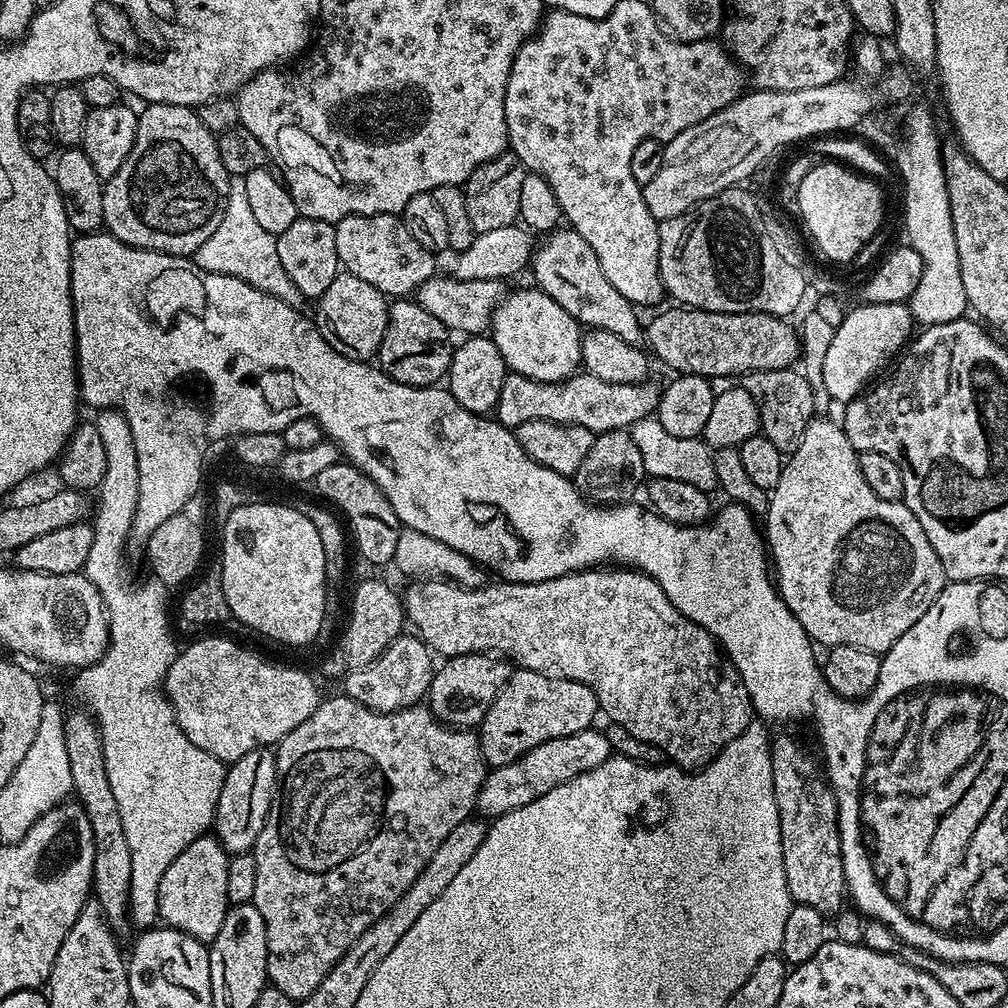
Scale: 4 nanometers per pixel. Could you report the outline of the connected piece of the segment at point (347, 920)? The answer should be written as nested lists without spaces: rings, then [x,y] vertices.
[[[337,694],[329,698],[321,699],[319,706],[314,710],[314,714],[310,714],[310,718],[306,718],[306,722],[302,722],[302,726],[298,726],[294,730],[290,730],[290,734],[286,734],[281,738],[276,753],[276,795],[272,797],[272,805],[268,811],[266,822],[262,826],[262,834],[258,834],[254,855],[256,857],[256,865],[258,866],[258,878],[254,885],[254,898],[252,905],[258,910],[258,914],[262,914],[262,922],[266,922],[266,942],[268,943],[268,978],[271,987],[282,990],[282,994],[286,994],[286,998],[297,1002],[306,999],[310,994],[314,994],[314,990],[318,990],[318,982],[322,982],[322,978],[326,978],[326,974],[330,974],[330,970],[342,958],[342,954],[346,954],[346,950],[350,950],[350,946],[359,936],[366,931],[376,920],[385,916],[389,910],[406,894],[406,890],[410,890],[410,886],[416,881],[420,872],[434,858],[434,852],[438,850],[438,846],[442,846],[442,838],[446,838],[446,834],[450,834],[450,830],[454,830],[454,826],[461,824],[463,820],[469,819],[473,815],[476,808],[476,799],[484,785],[484,777],[486,775],[486,765],[484,755],[480,749],[480,737],[475,731],[467,728],[453,728],[447,724],[440,723],[432,709],[427,706],[417,706],[415,708],[403,708],[397,712],[375,712],[366,706],[362,706],[358,702],[351,700],[349,696]]]

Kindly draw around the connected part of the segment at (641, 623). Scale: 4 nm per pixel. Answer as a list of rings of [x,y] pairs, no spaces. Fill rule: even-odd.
[[[612,570],[572,572],[569,576],[559,576],[553,580],[538,582],[537,584],[510,584],[507,582],[492,584],[492,582],[488,582],[483,588],[463,588],[462,585],[454,584],[451,580],[424,578],[419,582],[409,583],[412,585],[406,590],[403,589],[404,615],[407,623],[411,627],[412,624],[416,627],[413,628],[415,635],[419,636],[437,657],[461,656],[471,652],[496,653],[505,658],[510,658],[513,665],[529,668],[535,672],[559,674],[566,680],[577,680],[586,686],[590,686],[590,690],[594,690],[596,695],[599,711],[603,715],[605,712],[611,723],[630,730],[630,734],[634,734],[634,738],[638,738],[647,744],[653,744],[656,748],[661,748],[671,763],[685,770],[699,770],[708,761],[713,760],[730,742],[734,742],[734,738],[738,738],[748,729],[749,722],[754,719],[748,691],[731,671],[728,671],[729,673],[724,672],[725,661],[718,651],[714,637],[705,628],[701,628],[699,624],[695,624],[690,618],[683,616],[674,606],[674,602],[670,602],[670,598],[666,598],[662,586],[658,586],[658,582],[654,582],[654,578],[645,576],[639,570],[608,571]]]

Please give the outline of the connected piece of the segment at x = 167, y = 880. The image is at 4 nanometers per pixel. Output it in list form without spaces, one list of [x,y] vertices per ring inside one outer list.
[[[205,834],[199,836],[170,866],[166,874],[162,874],[162,882],[158,882],[158,916],[167,927],[177,928],[190,934],[196,940],[210,942],[222,930],[222,922],[229,910],[228,895],[226,894],[226,870],[228,869],[229,853],[224,851],[220,841],[215,835]]]

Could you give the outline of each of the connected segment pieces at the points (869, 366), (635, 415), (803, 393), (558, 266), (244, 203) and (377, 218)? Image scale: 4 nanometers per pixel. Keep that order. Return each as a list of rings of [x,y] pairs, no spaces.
[[[860,302],[857,305],[853,312],[845,311],[844,320],[831,333],[828,349],[824,352],[824,361],[820,364],[820,376],[824,379],[824,388],[834,399],[840,400],[839,402],[853,400],[855,396],[865,391],[873,383],[874,378],[883,373],[880,371],[884,367],[887,369],[901,355],[902,349],[913,335],[912,310],[907,303]]]
[[[583,370],[558,382],[540,382],[513,372],[502,382],[502,394],[498,394],[494,416],[502,426],[513,430],[522,426],[522,422],[550,420],[559,424],[586,426],[586,430],[597,434],[616,432],[631,429],[634,422],[653,415],[660,405],[660,394],[661,389],[655,388],[652,382],[602,382],[602,378],[594,378]]]
[[[775,368],[774,370],[758,370],[747,373],[743,377],[742,387],[754,398],[760,415],[760,432],[778,450],[785,454],[792,453],[802,438],[806,426],[817,415],[816,396],[804,376],[799,376],[792,368]]]
[[[564,226],[547,233],[541,240],[544,241],[535,245],[530,265],[530,273],[536,279],[533,280],[535,287],[554,298],[554,302],[558,302],[566,314],[573,316],[577,324],[589,329],[610,330],[610,334],[618,334],[622,342],[639,345],[642,340],[642,320],[640,324],[636,317],[637,309],[629,300],[622,298],[622,294],[618,294],[610,282],[606,282],[602,265],[594,255],[594,250],[590,250],[586,238]]]
[[[233,176],[228,181],[228,201],[222,214],[222,222],[218,222],[218,230],[198,246],[194,259],[202,270],[210,270],[214,274],[226,274],[234,278],[242,278],[250,286],[270,294],[287,304],[299,305],[302,297],[298,286],[290,282],[290,274],[282,266],[282,258],[278,258],[276,237],[258,226],[254,213],[250,210],[250,202],[246,198],[246,182],[243,176]]]
[[[358,214],[335,221],[335,225],[338,258],[343,271],[362,278],[362,282],[370,282],[370,286],[374,286],[389,298],[407,297],[409,294],[415,293],[422,282],[437,275],[437,257],[430,250],[426,250],[426,246],[422,246],[422,242],[418,242],[414,238],[414,234],[410,234],[410,230],[406,230],[404,221],[399,215],[370,214],[367,216],[366,214]]]

